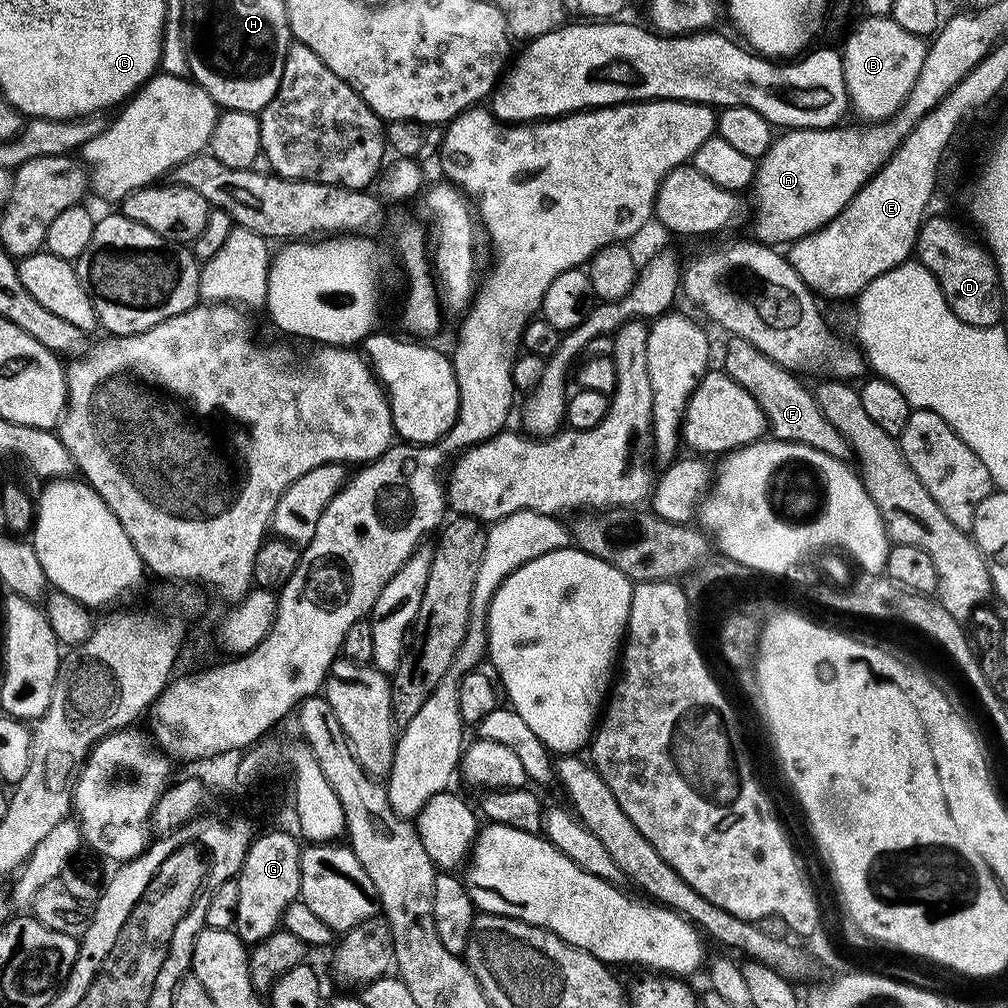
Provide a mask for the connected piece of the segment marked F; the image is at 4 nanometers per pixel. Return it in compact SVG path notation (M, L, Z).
M732 338L729 341L728 349L724 352L723 371L734 378L734 382L741 384L762 406L764 416L768 419L767 431L775 439L817 448L845 462L853 459L848 439L844 437L842 430L830 423L826 414L822 414L815 395L799 380L801 377L795 371L775 364L748 340Z

